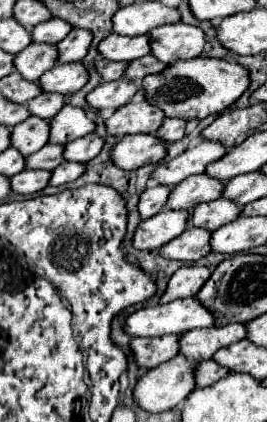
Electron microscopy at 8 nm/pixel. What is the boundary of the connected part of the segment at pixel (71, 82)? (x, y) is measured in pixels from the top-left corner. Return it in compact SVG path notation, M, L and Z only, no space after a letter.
M77 61L77 63L55 65L53 69L49 69L47 73L41 75L39 85L43 91L69 95L69 93L79 91L87 81L89 81L89 73L87 73L85 65L81 61Z

